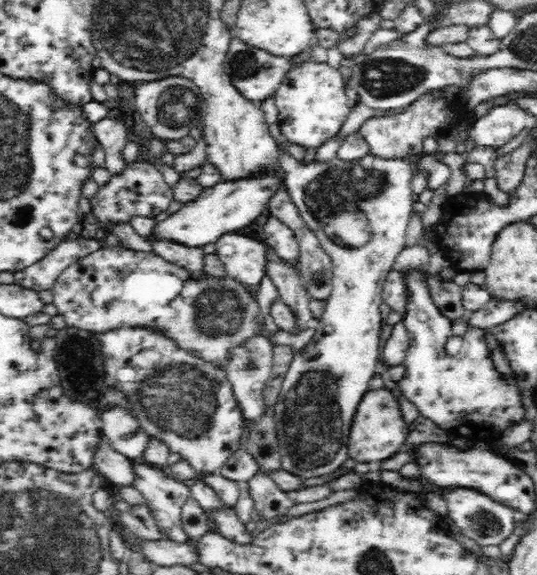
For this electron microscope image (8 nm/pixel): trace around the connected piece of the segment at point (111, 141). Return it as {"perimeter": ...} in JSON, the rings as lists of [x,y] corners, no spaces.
{"perimeter":[[[105,117],[98,123],[90,123],[88,130],[94,134],[105,151],[105,167],[110,173],[120,173],[126,164],[122,157],[122,145],[128,142],[126,126],[114,118]]]}

